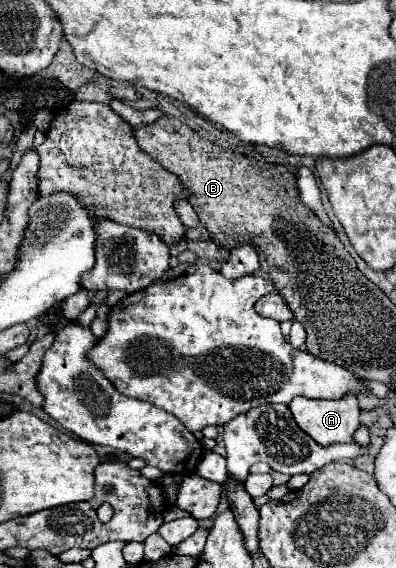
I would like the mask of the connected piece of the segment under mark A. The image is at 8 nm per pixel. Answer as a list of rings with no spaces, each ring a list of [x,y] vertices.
[[[296,396],[288,404],[296,424],[314,438],[320,446],[340,444],[340,442],[354,442],[354,432],[360,426],[360,406],[356,396],[346,396],[344,400],[308,400],[304,396]]]

